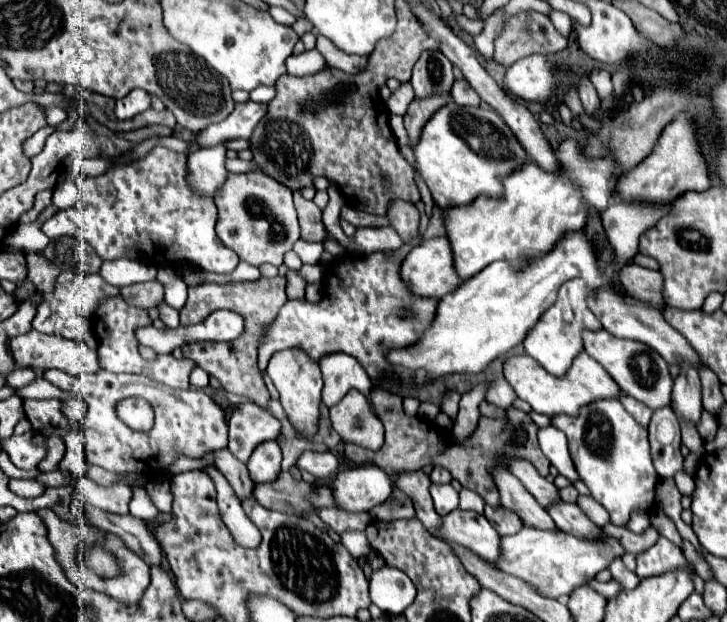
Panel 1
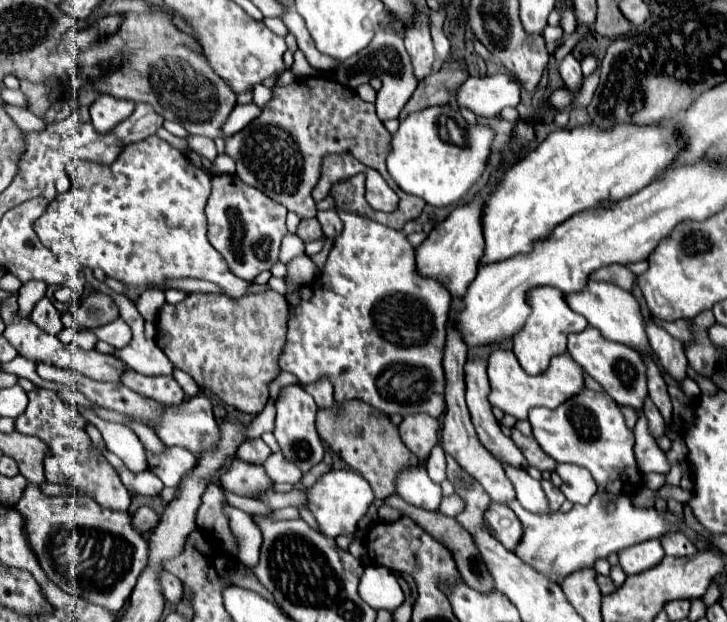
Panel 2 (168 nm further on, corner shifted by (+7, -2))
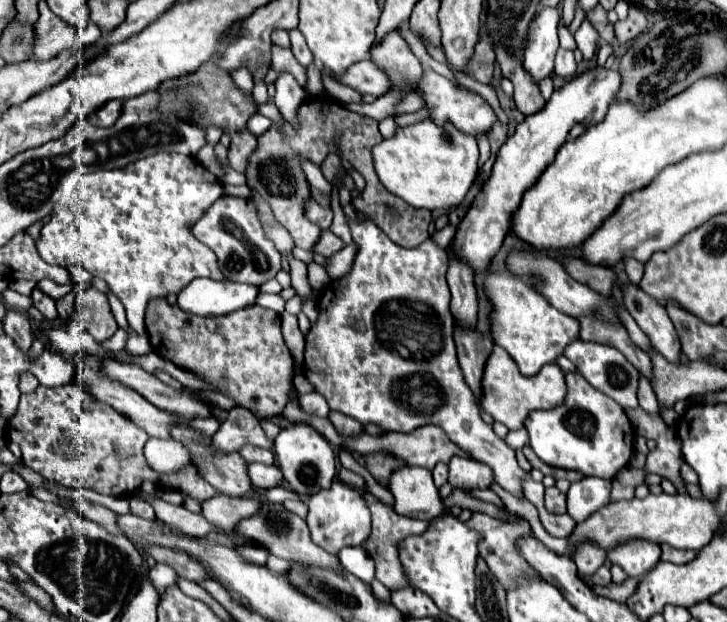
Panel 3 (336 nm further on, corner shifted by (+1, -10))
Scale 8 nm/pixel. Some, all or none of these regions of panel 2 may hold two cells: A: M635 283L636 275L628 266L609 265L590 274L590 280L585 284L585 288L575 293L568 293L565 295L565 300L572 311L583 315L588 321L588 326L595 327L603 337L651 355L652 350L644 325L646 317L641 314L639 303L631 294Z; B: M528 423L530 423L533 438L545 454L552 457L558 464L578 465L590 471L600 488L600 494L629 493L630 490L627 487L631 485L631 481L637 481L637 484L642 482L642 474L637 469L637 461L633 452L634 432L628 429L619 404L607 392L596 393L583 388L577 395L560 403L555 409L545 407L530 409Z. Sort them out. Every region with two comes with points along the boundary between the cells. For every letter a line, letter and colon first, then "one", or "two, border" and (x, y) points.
A: two, border (590, 280), (613, 282), (630, 292)
B: one

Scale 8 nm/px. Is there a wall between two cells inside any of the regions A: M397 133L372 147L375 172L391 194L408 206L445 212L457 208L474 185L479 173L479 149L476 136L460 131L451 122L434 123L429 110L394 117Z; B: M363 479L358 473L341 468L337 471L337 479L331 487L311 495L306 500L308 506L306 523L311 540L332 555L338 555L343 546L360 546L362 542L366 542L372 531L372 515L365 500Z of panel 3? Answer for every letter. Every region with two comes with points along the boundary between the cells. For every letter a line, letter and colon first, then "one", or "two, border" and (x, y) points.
A: two, border (430, 118), (424, 118), (413, 124), (398, 127)
B: two, border (337, 480), (350, 484), (363, 490)

